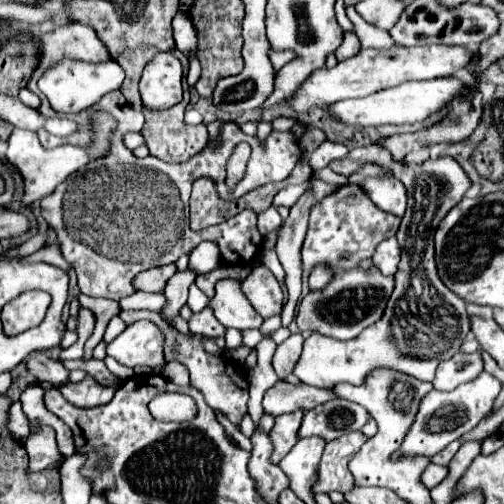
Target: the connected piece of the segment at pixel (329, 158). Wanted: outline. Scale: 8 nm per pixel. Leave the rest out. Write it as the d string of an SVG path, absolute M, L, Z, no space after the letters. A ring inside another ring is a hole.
M330 139L322 141L322 145L318 145L318 149L312 153L310 157L310 165L314 171L330 165L334 159L344 159L348 155L348 147L344 143L334 143Z

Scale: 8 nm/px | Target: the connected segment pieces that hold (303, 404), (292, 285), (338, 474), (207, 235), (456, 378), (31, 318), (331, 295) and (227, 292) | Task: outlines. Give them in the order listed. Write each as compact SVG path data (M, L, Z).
M276 383L272 389L266 391L262 400L262 406L265 414L271 414L274 417L285 413L294 412L297 409L300 411L308 411L316 405L320 405L336 399L338 395L331 389L320 389L318 387L310 387L310 385L290 385L290 383Z
M310 179L308 181L308 191L294 203L294 207L290 209L290 215L288 219L280 225L278 229L278 243L276 243L276 253L278 253L278 259L286 271L286 289L288 289L288 301L282 309L282 325L288 327L294 319L294 309L296 309L296 303L300 299L300 283L302 283L302 263L300 263L300 249L302 249L302 243L304 243L304 235L306 235L306 227L308 227L308 215L312 211L312 207L316 203L320 203L320 199L328 197L334 193L334 189L338 189L338 185L330 185L330 183L324 183L324 181L318 181L318 179Z
M356 431L348 433L340 439L334 439L326 445L320 469L318 469L318 479L312 487L312 493L330 493L330 491L340 491L348 493L354 487L352 473L348 471L348 461L350 457L366 443L366 435Z
M120 91L104 95L100 99L100 107L96 105L96 109L108 111L116 119L116 131L110 141L108 161L102 161L102 167L98 169L94 169L94 163L90 163L86 173L70 175L56 187L52 195L42 199L42 215L58 231L60 251L76 271L78 287L82 293L120 301L122 297L136 291L132 281L140 271L176 263L182 255L190 255L202 241L212 241L218 245L220 261L224 265L248 265L252 259L256 259L256 253L262 245L262 235L256 227L256 213L244 209L220 225L194 233L190 229L190 221L186 219L190 187L194 179L204 175L212 177L214 181L224 181L226 161L240 141L250 143L252 155L246 175L234 187L234 193L246 193L254 187L286 179L300 157L298 143L290 131L272 131L266 139L266 145L260 145L256 137L242 133L236 123L224 123L218 143L210 143L210 147L204 147L192 159L180 165L160 163L158 159L152 159L148 167L134 163L132 159L128 163L116 163L116 147L124 147L122 135L128 131L140 131L144 125L144 115L132 111Z
M456 353L452 359L442 361L436 371L434 389L438 391L452 391L464 381L476 379L484 371L482 353Z
M28 291L2 309L2 323L6 335L16 335L26 331L28 327L36 327L44 315L48 305L51 303L51 297L43 291Z
M356 267L342 271L334 275L334 279L324 289L310 291L300 301L296 313L296 325L300 331L316 331L340 341L354 339L368 325L376 323L382 317L386 303L392 295L392 289L394 289L394 277L382 275L380 271L376 271L376 267L370 269Z
M220 281L216 285L216 295L210 301L216 317L224 327L234 327L238 331L260 329L263 318L254 310L242 295L241 283Z

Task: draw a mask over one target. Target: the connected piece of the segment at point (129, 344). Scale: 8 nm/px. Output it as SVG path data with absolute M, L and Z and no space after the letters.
M136 321L108 343L106 353L128 367L158 367L164 357L164 335L152 321Z

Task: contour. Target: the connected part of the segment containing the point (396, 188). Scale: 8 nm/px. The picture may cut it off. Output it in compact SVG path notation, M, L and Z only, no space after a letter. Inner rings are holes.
M390 177L390 179L368 179L364 183L364 191L372 199L376 207L380 207L386 213L392 213L396 217L404 215L406 209L406 189L404 185Z

